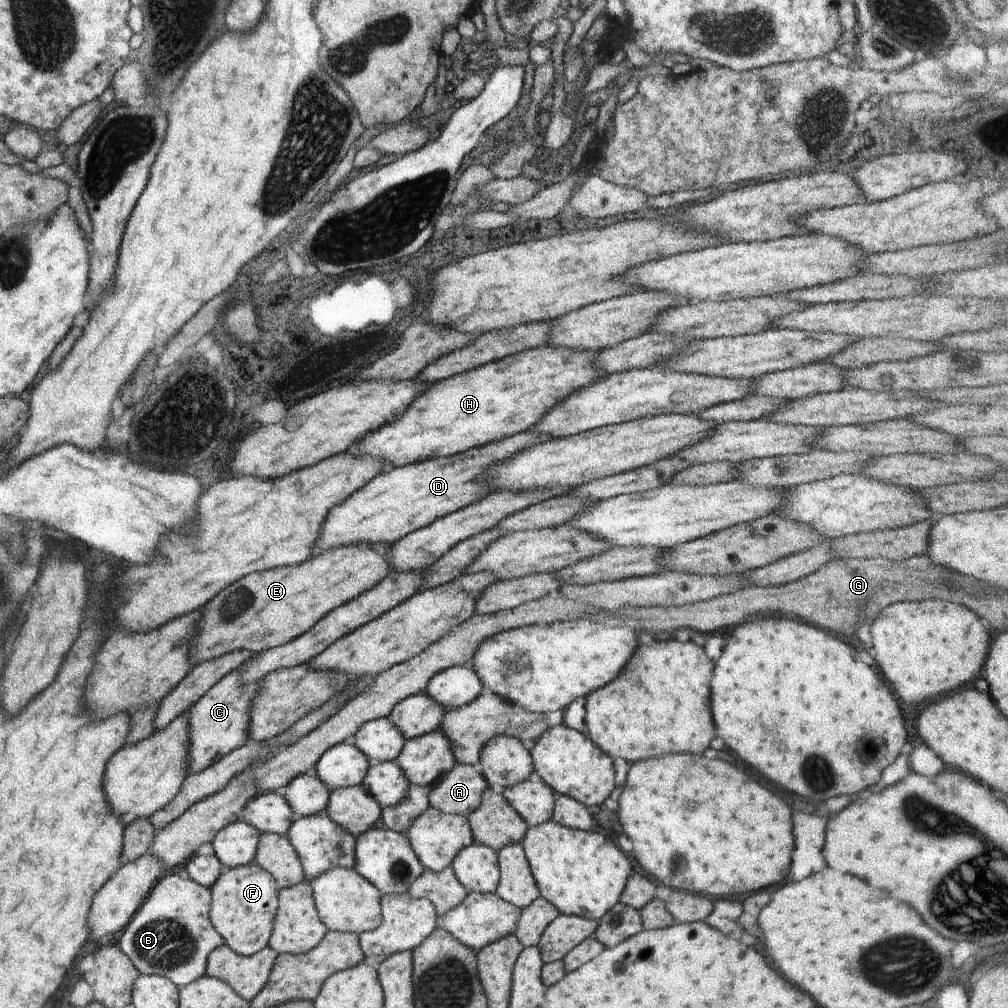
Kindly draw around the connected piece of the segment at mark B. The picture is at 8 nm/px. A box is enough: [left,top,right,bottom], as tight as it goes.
[116,874,225,989]

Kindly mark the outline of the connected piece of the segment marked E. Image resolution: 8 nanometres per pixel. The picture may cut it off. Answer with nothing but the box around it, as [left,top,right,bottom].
[190,544,394,663]

